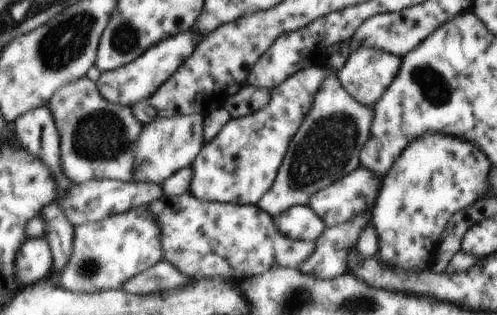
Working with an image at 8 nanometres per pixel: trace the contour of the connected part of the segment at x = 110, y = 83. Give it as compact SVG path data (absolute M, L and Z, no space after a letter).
M185 30L173 37L161 40L134 61L113 71L102 72L97 80L100 96L108 102L133 107L140 101L148 100L190 57L202 42L203 35L196 30Z

